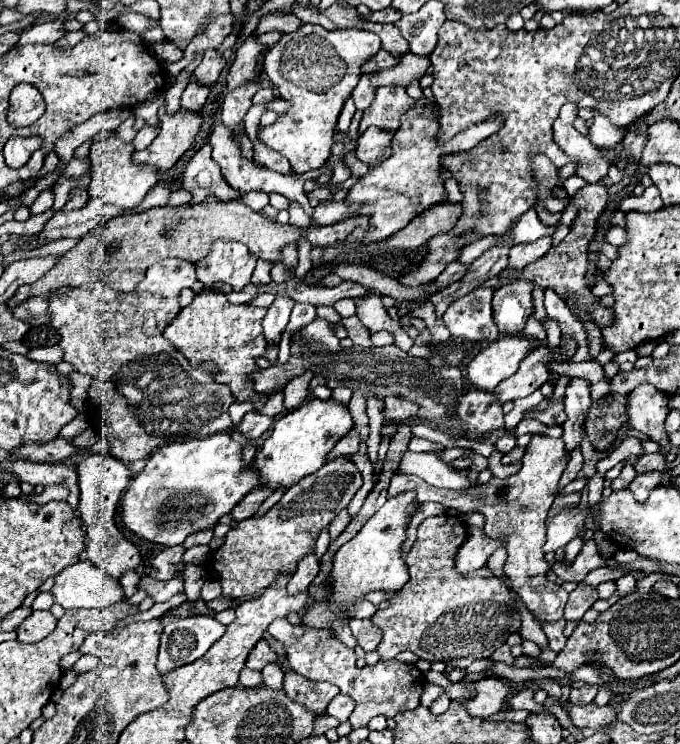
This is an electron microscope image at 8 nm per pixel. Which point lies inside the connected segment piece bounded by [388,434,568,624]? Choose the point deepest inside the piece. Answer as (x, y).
(515, 509)

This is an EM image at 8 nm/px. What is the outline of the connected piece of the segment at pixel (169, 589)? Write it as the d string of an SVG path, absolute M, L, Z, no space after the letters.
M148 576L138 580L138 588L144 590L155 603L167 602L172 596L184 591L184 580L182 578L172 578L168 582L158 582Z

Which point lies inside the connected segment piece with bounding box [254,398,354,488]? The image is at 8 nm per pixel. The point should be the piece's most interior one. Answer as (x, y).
(298, 445)

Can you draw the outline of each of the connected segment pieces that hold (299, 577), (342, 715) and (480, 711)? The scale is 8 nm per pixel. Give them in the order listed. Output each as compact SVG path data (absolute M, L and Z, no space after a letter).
M310 550L300 562L298 562L298 568L296 568L296 572L294 572L294 576L290 578L290 582L288 582L288 594L292 594L292 592L296 592L296 590L306 590L308 586L310 586L310 582L316 578L316 574L318 574L318 570L320 570L320 562L318 562L318 558L314 556L314 550Z
M338 694L338 696L336 696L336 698L334 698L330 704L328 704L326 714L330 714L330 716L338 718L340 722L346 722L346 720L350 718L352 710L354 710L354 700L352 700L350 696Z
M484 678L476 682L476 696L468 702L464 702L464 708L478 718L488 718L492 714L498 714L504 706L506 696L510 694L510 686L502 678Z

